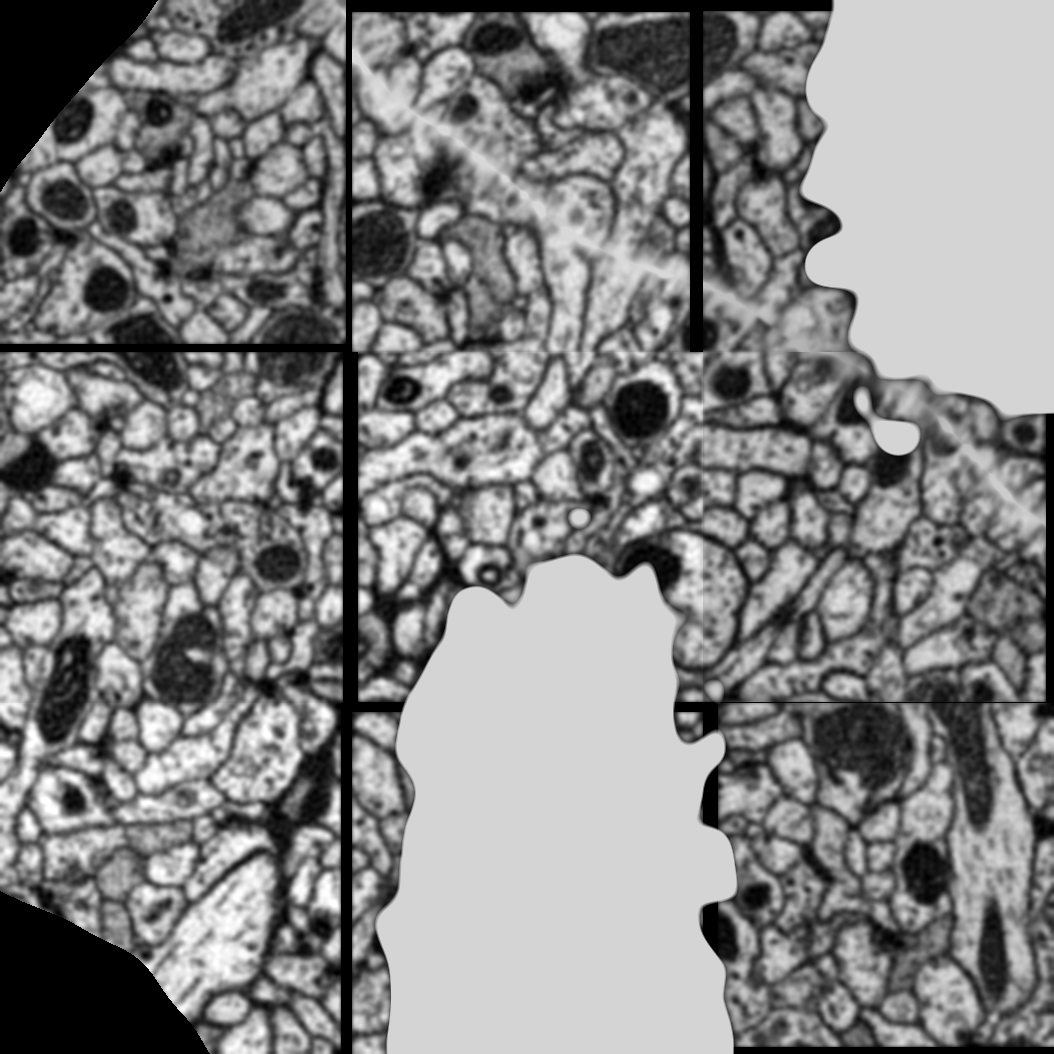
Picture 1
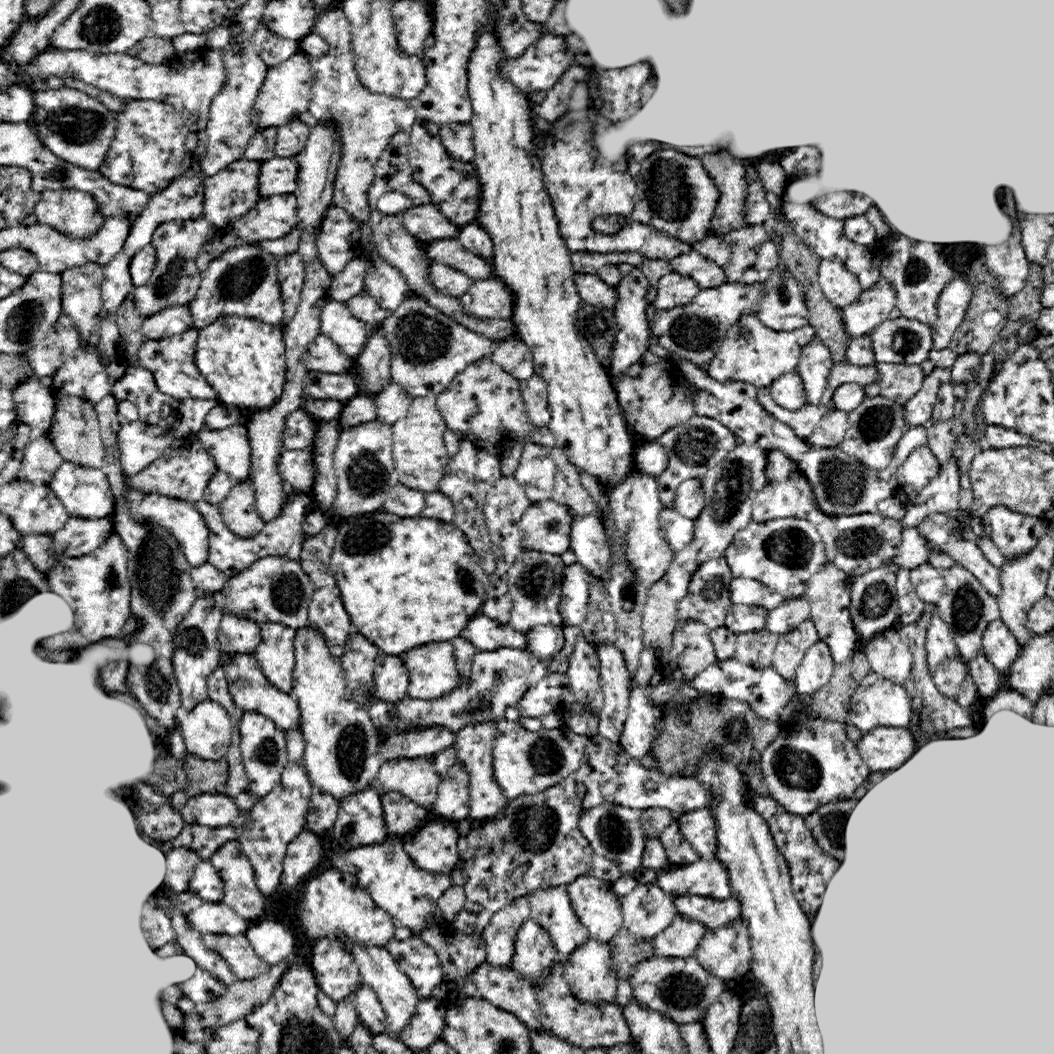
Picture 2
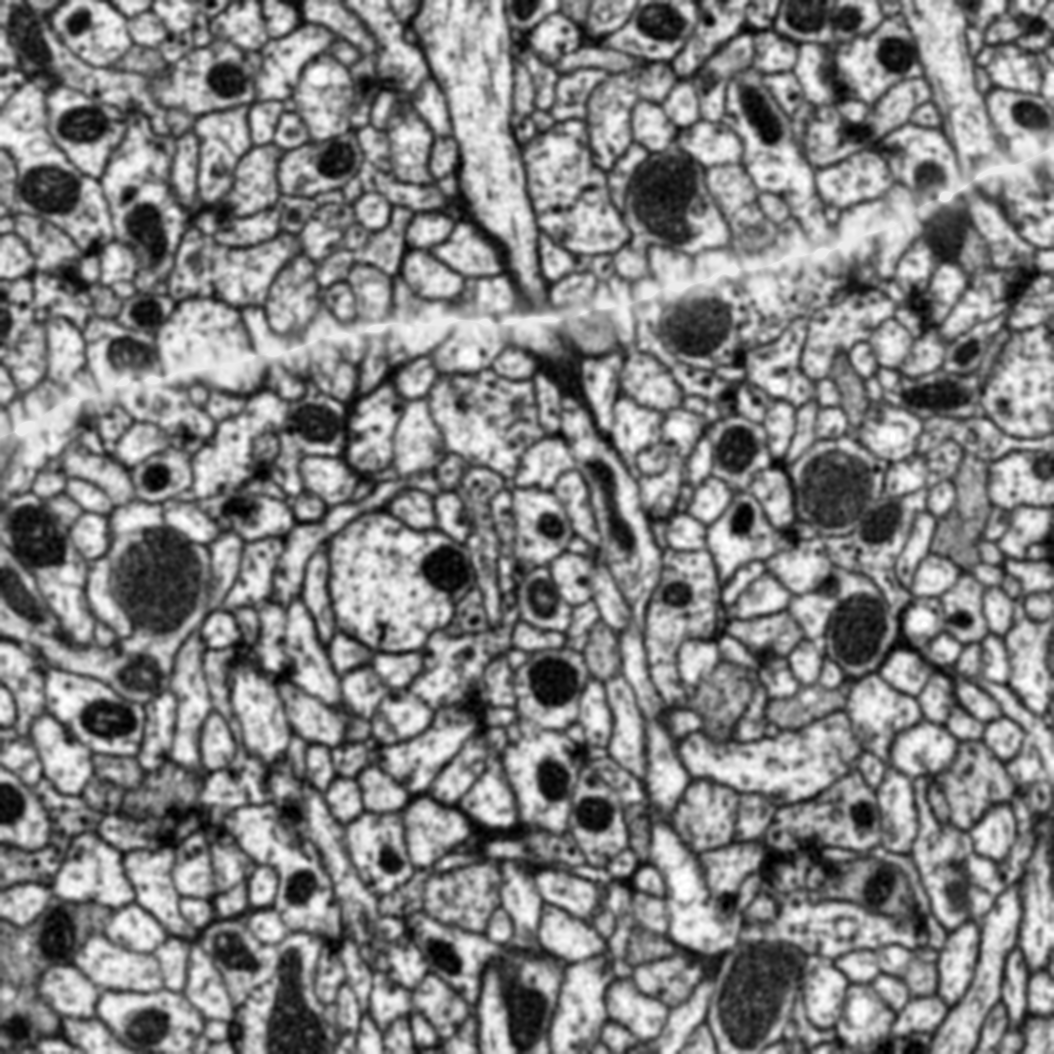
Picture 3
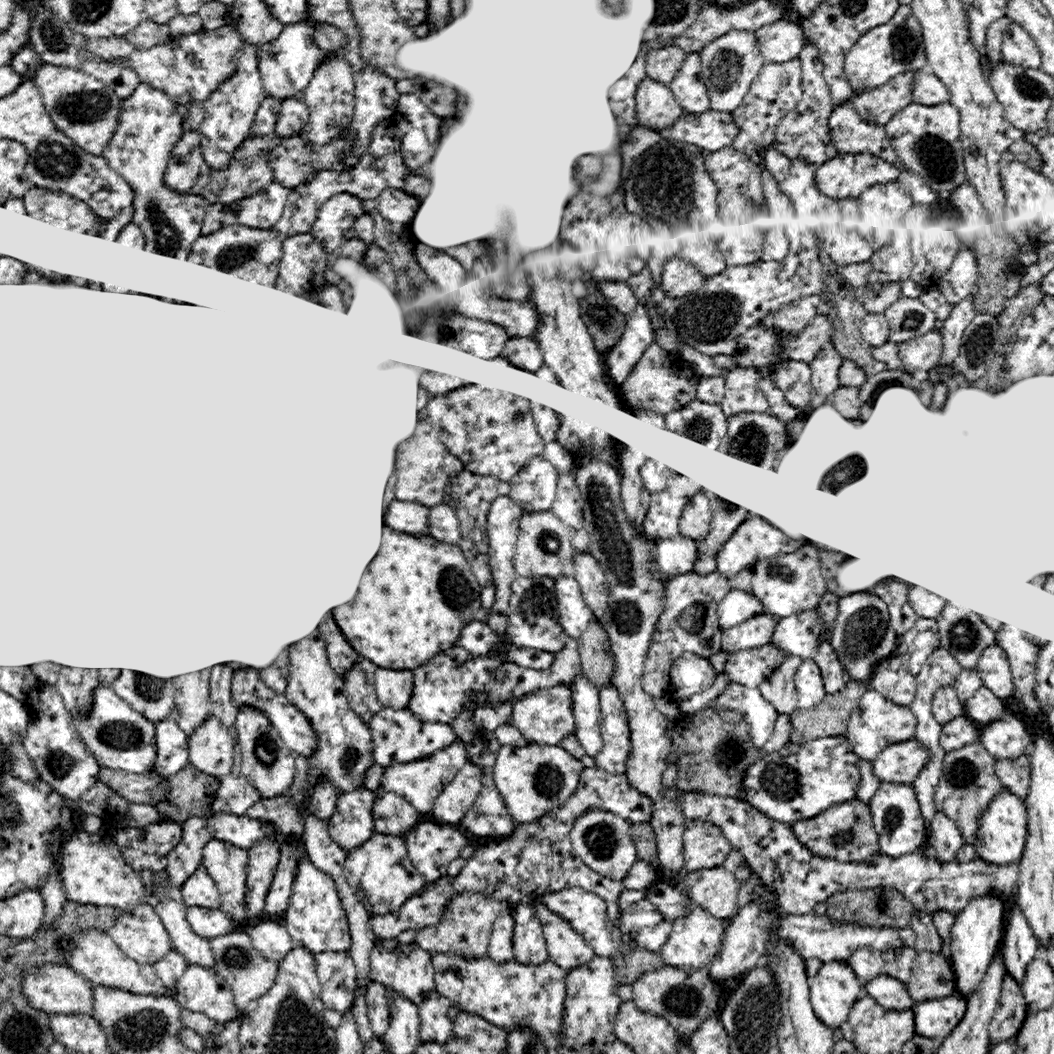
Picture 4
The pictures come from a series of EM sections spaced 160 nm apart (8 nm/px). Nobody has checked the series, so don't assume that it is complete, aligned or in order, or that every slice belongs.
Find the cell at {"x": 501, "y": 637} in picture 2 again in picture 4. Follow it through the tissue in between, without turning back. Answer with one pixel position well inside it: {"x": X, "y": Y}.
{"x": 477, "y": 638}

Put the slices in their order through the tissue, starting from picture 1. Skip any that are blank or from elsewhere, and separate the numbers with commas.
1, 3, 4, 2

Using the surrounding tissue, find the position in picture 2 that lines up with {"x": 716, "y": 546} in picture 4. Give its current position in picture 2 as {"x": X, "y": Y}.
{"x": 714, "y": 527}

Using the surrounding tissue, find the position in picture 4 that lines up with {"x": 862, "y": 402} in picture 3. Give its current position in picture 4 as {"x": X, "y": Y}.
{"x": 870, "y": 381}

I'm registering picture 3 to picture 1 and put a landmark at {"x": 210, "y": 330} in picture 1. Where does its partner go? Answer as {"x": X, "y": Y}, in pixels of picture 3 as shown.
{"x": 900, "y": 448}

